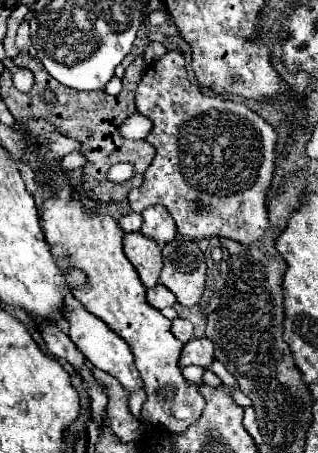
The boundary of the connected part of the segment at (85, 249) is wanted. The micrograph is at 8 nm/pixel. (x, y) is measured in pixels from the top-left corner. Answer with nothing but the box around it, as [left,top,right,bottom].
[37,160,205,434]

